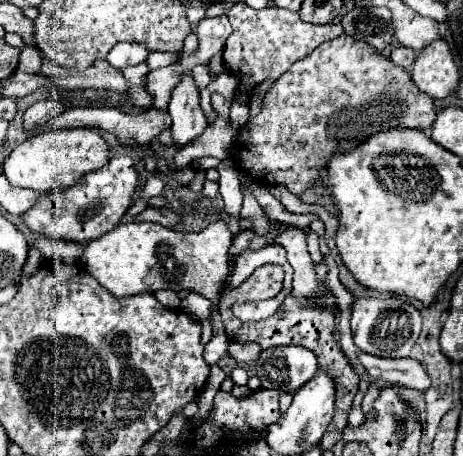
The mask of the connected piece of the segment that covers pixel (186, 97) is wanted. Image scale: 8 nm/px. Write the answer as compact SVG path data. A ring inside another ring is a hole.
M186 74L174 88L168 102L168 112L172 116L172 140L178 148L194 142L206 130L208 122L200 108L200 96L190 74Z

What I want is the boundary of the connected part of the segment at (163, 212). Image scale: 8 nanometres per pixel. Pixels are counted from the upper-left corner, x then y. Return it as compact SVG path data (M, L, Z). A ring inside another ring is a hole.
M146 208L144 212L140 212L136 218L132 218L136 222L156 222L156 224L162 224L166 228L174 228L182 222L180 214L168 210L168 208Z

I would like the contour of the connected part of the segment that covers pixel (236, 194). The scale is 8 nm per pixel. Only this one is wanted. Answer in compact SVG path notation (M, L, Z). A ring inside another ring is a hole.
M224 160L218 166L220 174L220 196L224 200L224 214L232 218L240 218L240 206L242 206L242 192L240 192L240 180L238 172L232 168L230 160Z

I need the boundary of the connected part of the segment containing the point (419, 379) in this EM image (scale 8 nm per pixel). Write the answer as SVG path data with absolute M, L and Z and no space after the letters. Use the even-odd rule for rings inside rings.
M358 352L358 358L366 372L382 384L398 384L404 388L414 388L420 392L426 392L430 386L430 376L422 368L418 360L412 358L400 358L400 360L384 360L378 356L370 356L364 352Z

